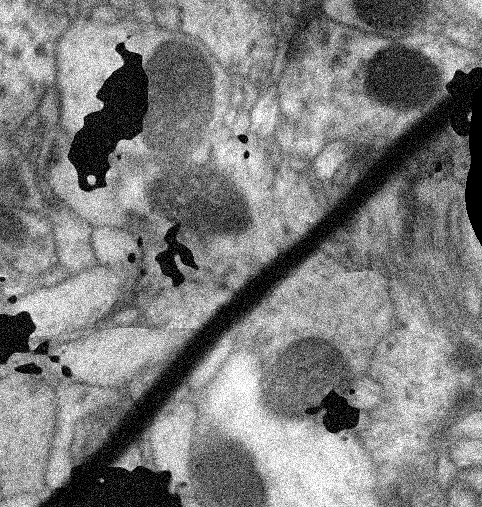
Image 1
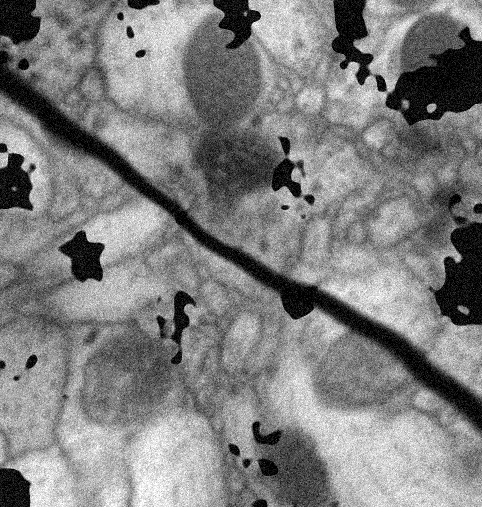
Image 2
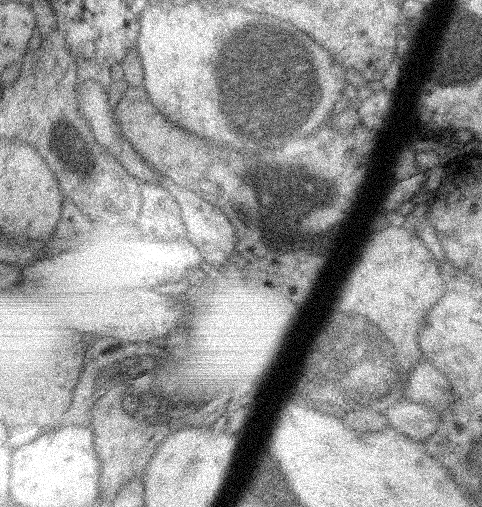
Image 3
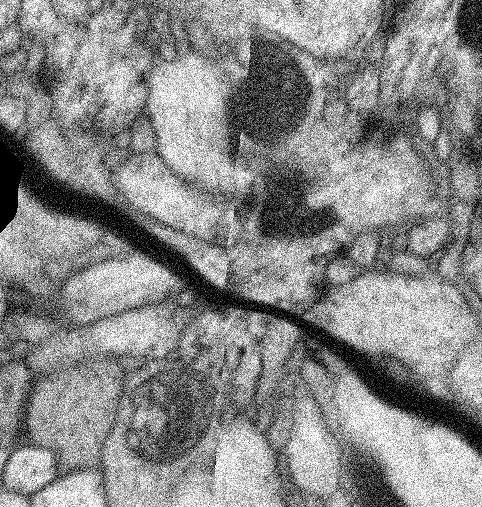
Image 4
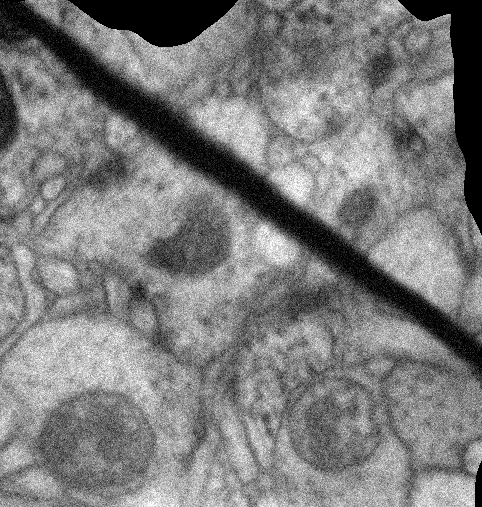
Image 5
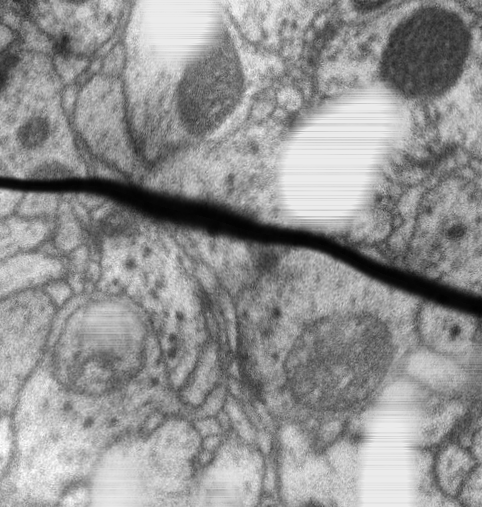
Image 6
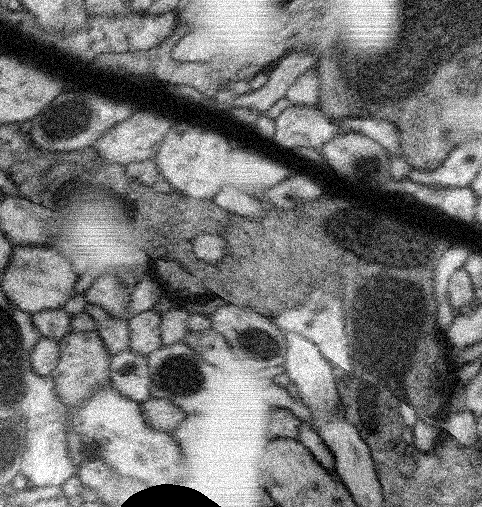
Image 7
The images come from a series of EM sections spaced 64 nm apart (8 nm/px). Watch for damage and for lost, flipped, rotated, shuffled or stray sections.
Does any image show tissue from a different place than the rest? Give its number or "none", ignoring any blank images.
7

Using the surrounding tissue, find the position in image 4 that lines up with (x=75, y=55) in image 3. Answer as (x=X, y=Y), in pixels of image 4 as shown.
(x=66, y=134)

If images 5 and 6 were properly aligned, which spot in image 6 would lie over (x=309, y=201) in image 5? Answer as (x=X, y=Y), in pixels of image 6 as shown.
(x=75, y=120)

